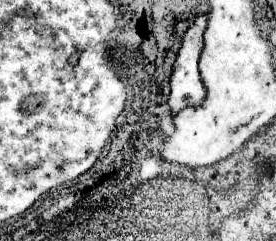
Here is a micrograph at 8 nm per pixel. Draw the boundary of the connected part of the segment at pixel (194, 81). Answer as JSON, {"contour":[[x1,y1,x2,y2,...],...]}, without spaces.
{"contour":[[198,16,194,20,194,26,188,28,182,40,182,48,174,62,174,72,170,76,170,96,168,104,172,108,172,114,178,114,184,108,196,108,206,98,206,88,202,84,200,72,198,72,198,58,202,52,202,36,208,24,208,16]]}

